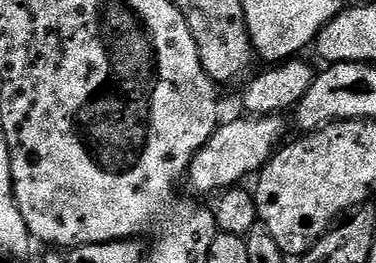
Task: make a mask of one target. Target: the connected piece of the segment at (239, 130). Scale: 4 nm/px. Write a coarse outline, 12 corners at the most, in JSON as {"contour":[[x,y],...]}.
{"contour":[[279,116],[220,123],[185,177],[234,188],[284,143]]}

